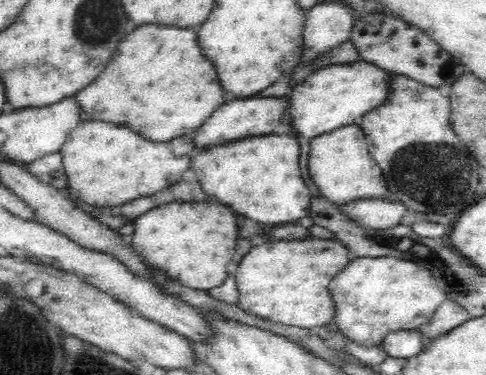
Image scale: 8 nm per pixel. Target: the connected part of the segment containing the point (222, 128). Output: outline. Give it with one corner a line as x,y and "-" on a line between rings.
248,97
222,103
205,121
199,126
199,131
194,140
196,149
210,148
215,145
224,145
242,141
248,136
258,136
278,132
278,126
282,124
282,116
289,112
289,97

